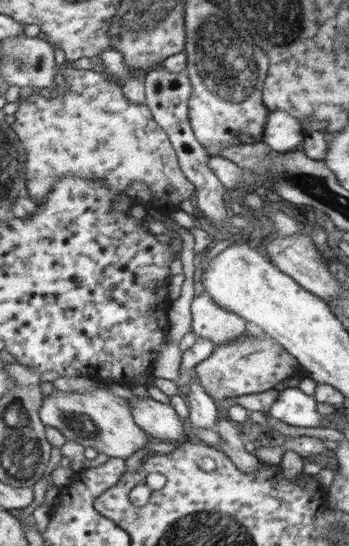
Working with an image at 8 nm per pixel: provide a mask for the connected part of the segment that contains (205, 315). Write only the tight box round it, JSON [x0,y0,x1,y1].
[190,291,265,346]

